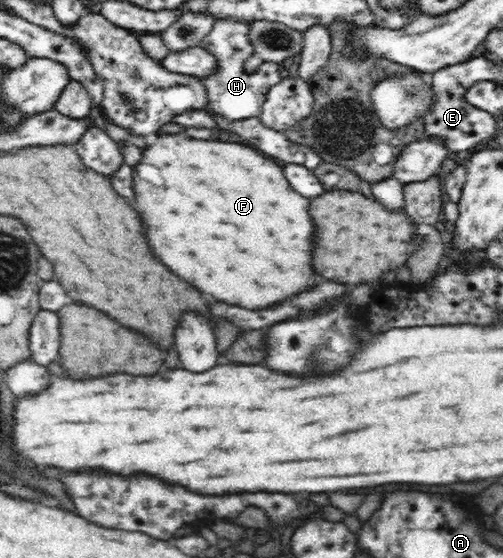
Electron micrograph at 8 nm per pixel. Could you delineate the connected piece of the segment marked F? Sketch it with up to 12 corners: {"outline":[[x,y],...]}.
{"outline":[[159,136],[155,253],[215,299],[317,287],[311,199],[239,143]]}

